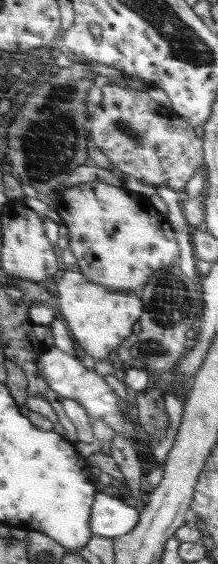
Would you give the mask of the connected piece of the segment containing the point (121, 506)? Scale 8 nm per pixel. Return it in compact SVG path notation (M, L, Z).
M97 493L92 506L90 523L93 536L115 538L125 536L140 524L140 509L127 505L122 499Z

